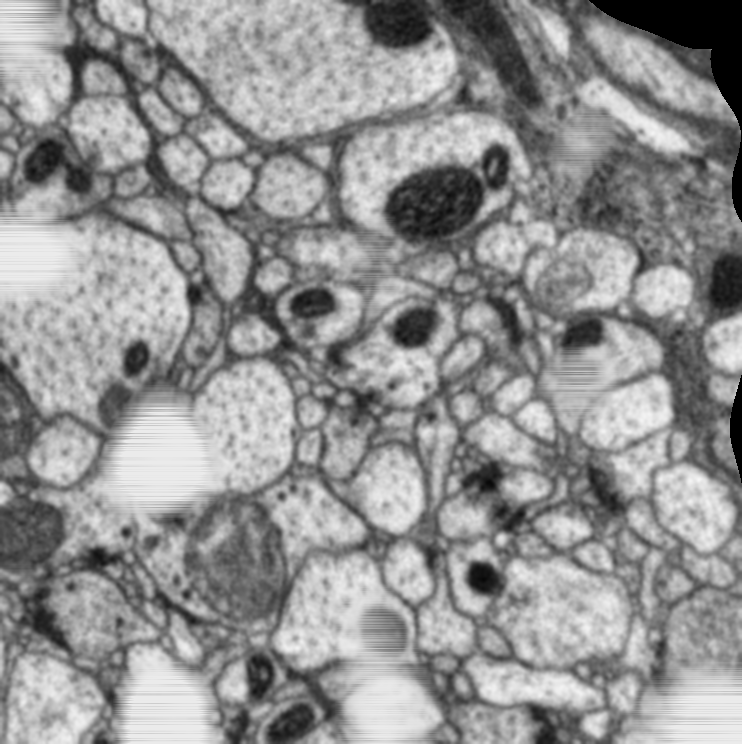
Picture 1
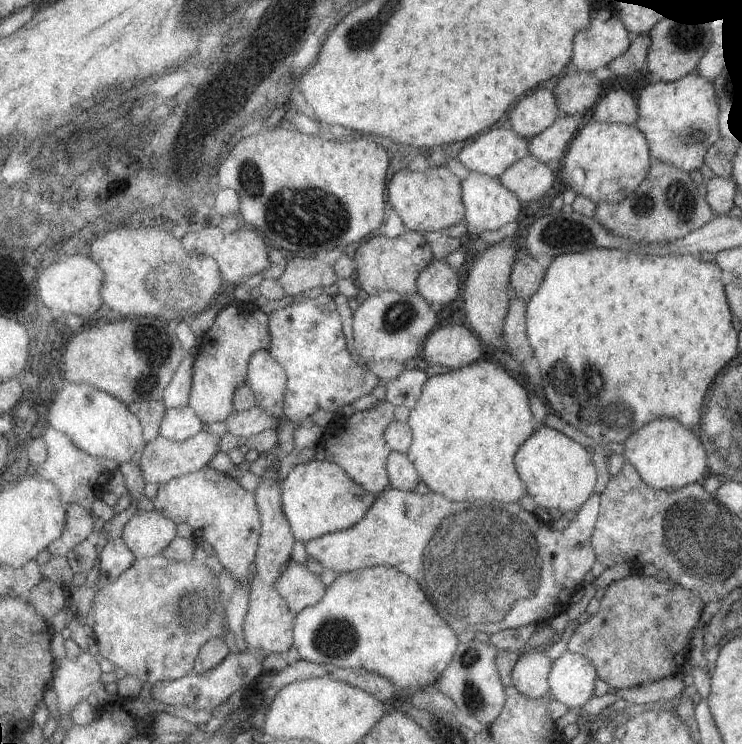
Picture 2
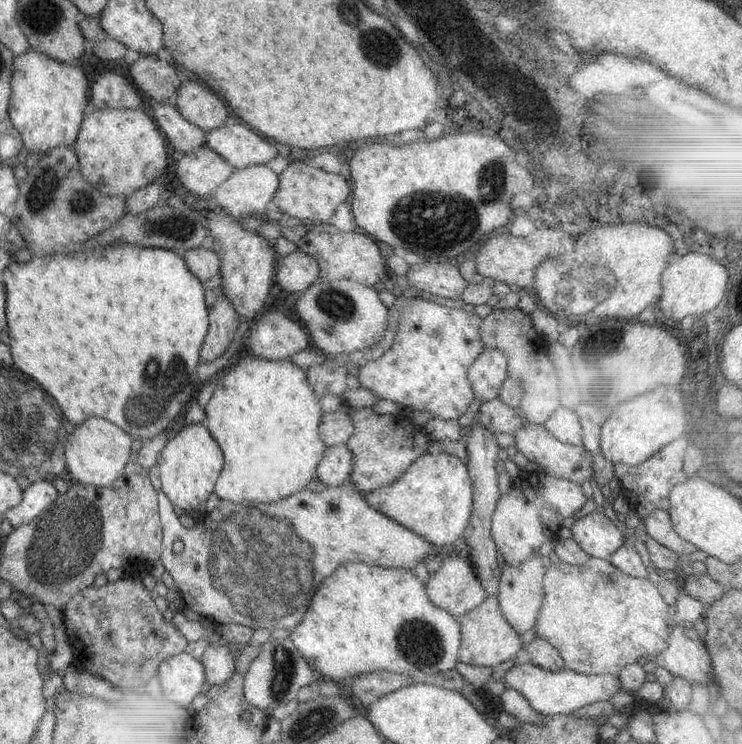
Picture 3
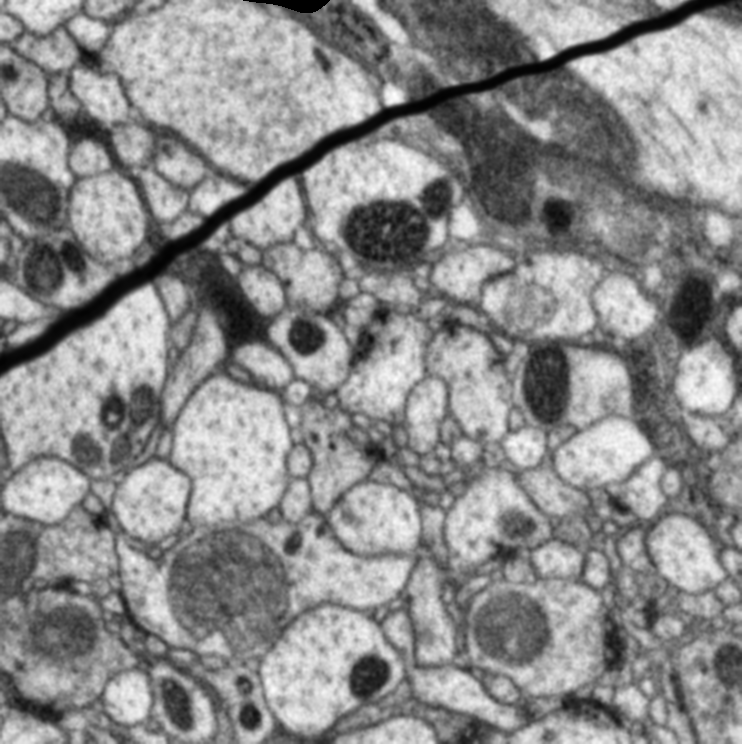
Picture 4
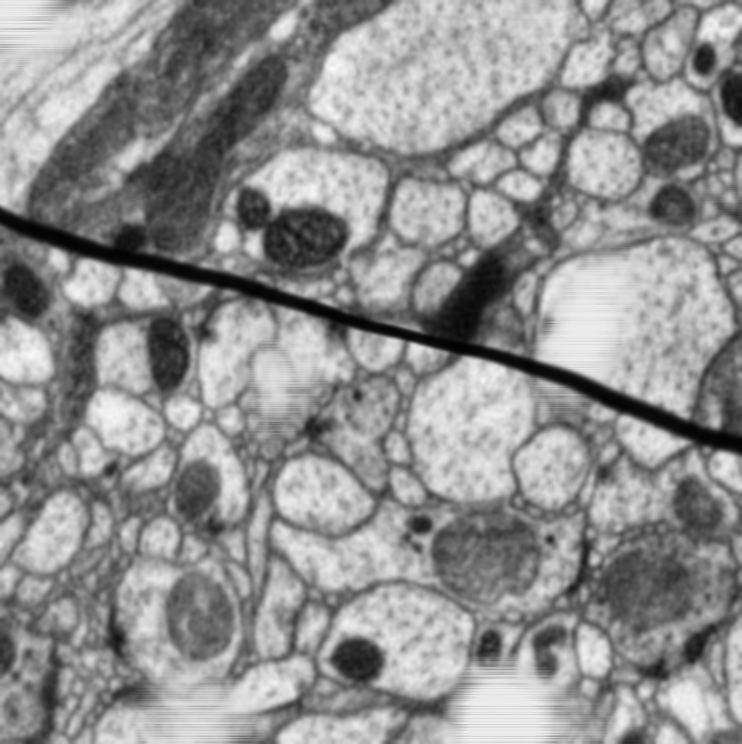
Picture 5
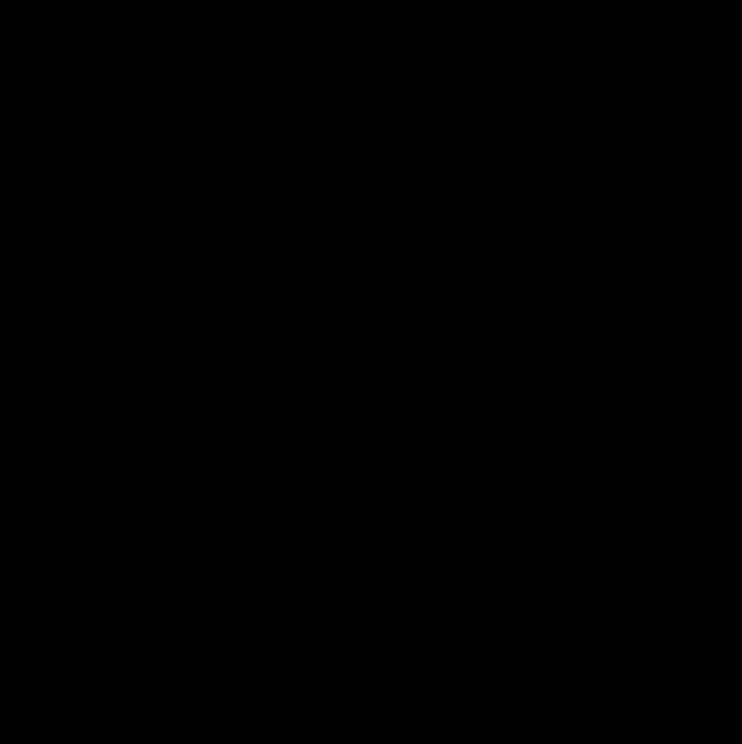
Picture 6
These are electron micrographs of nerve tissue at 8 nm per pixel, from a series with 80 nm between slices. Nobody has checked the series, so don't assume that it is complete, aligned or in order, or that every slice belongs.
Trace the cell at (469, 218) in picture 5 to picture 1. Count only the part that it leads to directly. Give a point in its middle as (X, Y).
(224, 187)

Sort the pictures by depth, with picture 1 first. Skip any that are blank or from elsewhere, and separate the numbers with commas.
1, 3, 2, 4, 5

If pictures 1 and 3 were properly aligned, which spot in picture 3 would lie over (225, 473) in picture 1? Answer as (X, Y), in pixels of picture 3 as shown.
(244, 483)

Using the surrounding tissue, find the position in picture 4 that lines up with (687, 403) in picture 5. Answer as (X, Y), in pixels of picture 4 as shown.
(7, 430)

